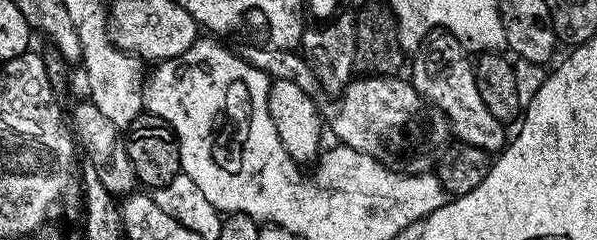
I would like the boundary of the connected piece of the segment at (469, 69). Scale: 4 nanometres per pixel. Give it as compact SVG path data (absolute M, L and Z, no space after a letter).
M446 31L430 33L410 58L409 69L410 65L411 85L447 116L450 132L454 136L456 133L459 136L456 138L462 144L481 147L488 155L498 154L502 150L509 133L503 130L506 129L504 122L493 119L489 107L485 107L485 102L477 92L472 58L454 35Z

